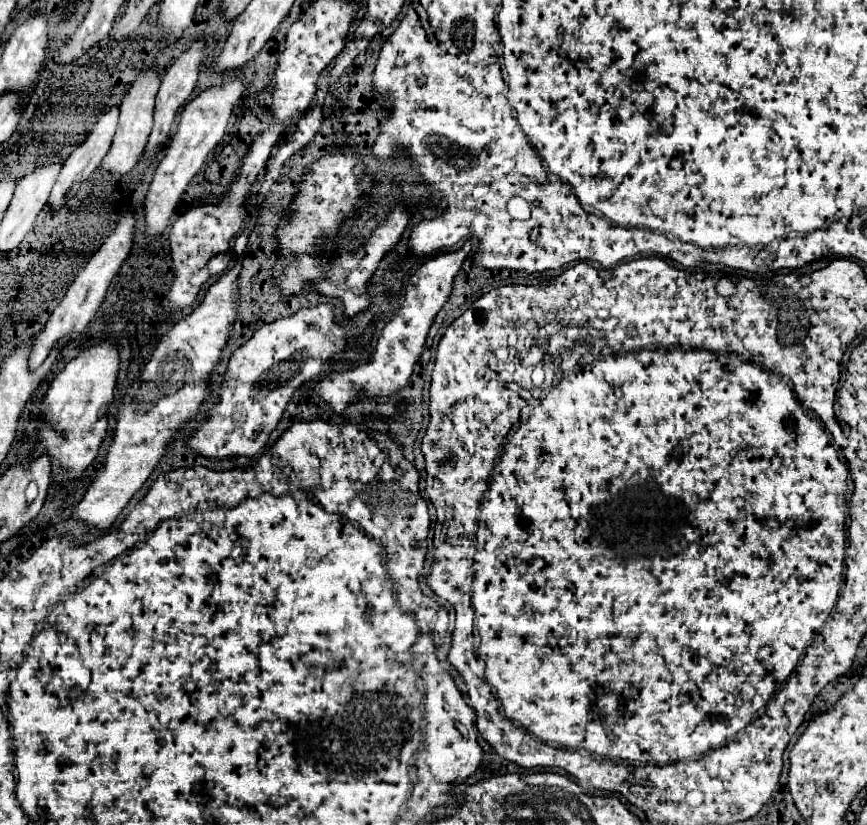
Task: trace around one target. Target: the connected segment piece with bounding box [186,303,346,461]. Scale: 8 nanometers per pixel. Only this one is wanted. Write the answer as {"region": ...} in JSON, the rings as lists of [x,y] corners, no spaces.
{"region":[[[330,303],[300,309],[286,319],[264,325],[250,341],[240,345],[228,361],[220,401],[206,411],[200,427],[186,437],[186,447],[208,461],[220,461],[230,455],[256,455],[280,423],[292,395],[308,379],[316,379],[326,361],[346,349],[344,329],[332,321],[332,315],[334,305]]]}

